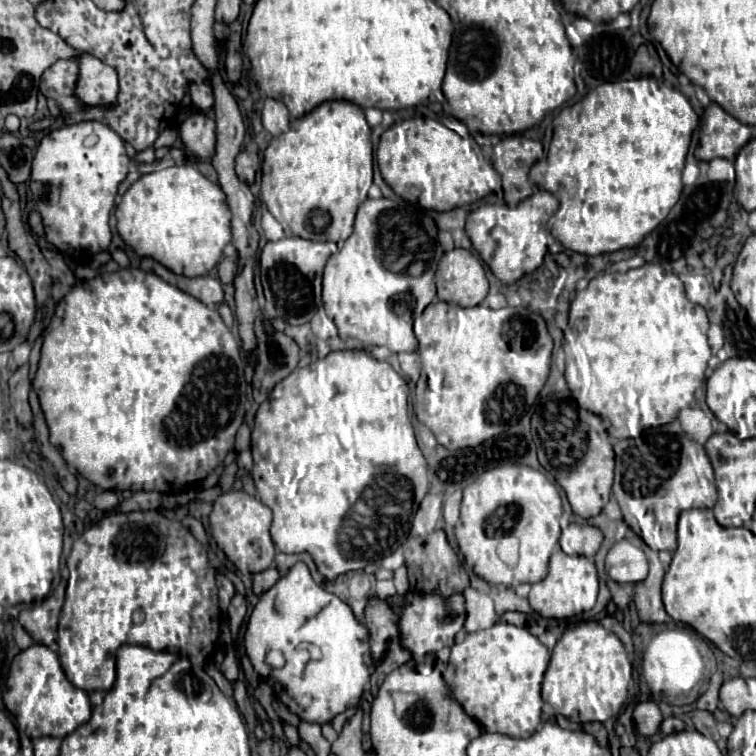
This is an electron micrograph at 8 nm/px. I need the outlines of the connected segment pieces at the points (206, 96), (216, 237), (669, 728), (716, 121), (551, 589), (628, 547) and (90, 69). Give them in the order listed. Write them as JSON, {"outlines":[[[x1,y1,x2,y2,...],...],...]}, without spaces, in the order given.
{"outlines":[[[191,83,189,93,191,93,193,105,195,105,197,109,207,111,207,109,213,107,213,93,211,93,211,85,207,85,207,83]],[[193,165,141,175,115,209,117,233,141,257,151,257,177,275,207,275,231,241,231,211,225,193]],[[667,717,667,719,663,721,663,725,661,725,661,731,663,731,665,735,669,735,669,733,675,733,675,731,683,731,683,727,685,727,685,723,683,723,681,719,677,719,677,717]],[[711,103,701,118,699,149,695,157,699,161,711,161,717,157,735,161,739,149,751,139,751,127,739,123,717,103]],[[555,551,549,559,549,573,543,581,535,583,529,593,529,605,535,613,547,619,567,619,585,611,591,611,597,599,599,579,593,559,571,557,563,551]],[[629,539,615,543,605,559,607,575,617,583,639,583,647,577,647,557]],[[79,55,79,85,75,95,87,105,109,105,115,101,119,85,117,73,91,55]]]}

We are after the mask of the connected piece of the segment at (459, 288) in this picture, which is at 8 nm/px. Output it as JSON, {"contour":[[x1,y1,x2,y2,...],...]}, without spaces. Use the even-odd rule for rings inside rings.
{"contour":[[423,211,427,211,429,217,433,219,435,227,437,227,437,241,439,241,439,245,444,251,447,251,447,253,441,257,439,267,437,267,437,271,435,271,438,299,445,301,445,303,457,303,459,307,475,307,475,305,479,305,479,303,485,299,487,289,489,289,489,283,487,283,487,277,485,277,485,271,483,271,481,261,479,261,477,257,473,257,473,253,467,251,467,249,454,249,459,247,455,247,455,239,453,239,453,235,451,235,451,231,445,231,445,229,441,229,441,227,437,225,437,221,435,221,433,215,435,215,435,213,451,213,451,211],[443,259,445,259,445,261,443,261]]}

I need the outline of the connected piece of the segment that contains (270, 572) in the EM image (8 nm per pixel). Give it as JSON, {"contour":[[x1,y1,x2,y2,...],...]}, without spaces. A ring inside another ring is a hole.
{"contour":[[275,567,265,569,263,573,253,575,253,593,255,593,255,595,265,593,267,589,271,589,271,587,277,583,277,579,279,579,279,571,277,571]]}

